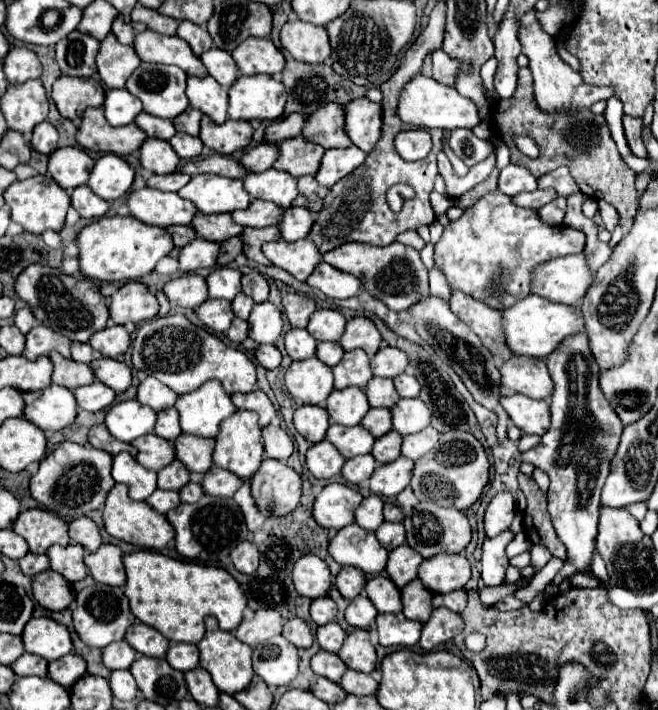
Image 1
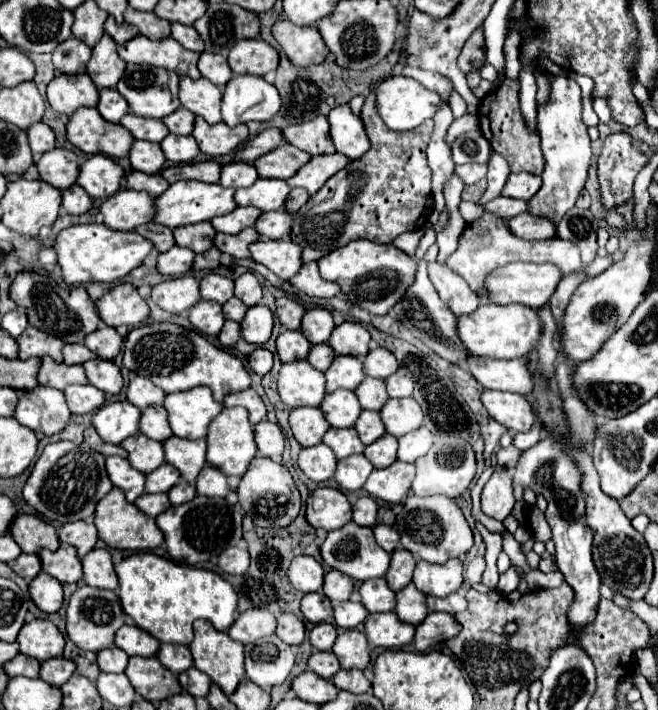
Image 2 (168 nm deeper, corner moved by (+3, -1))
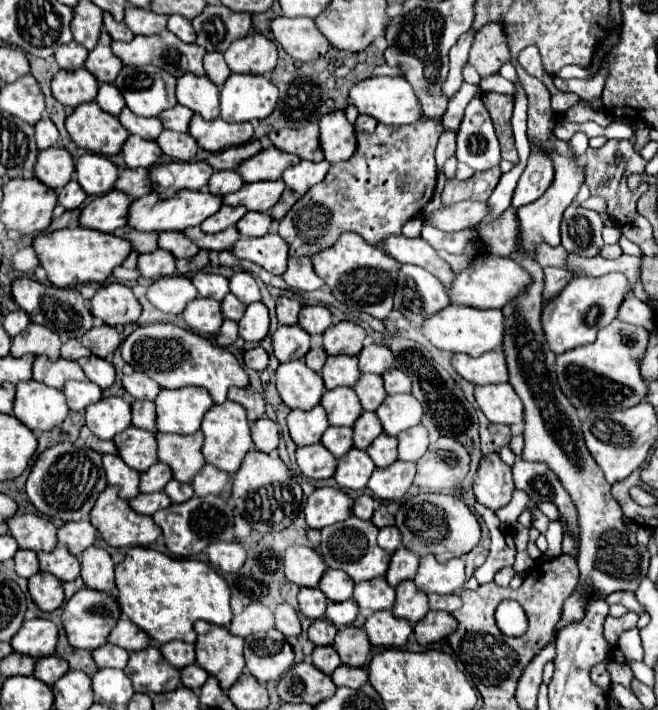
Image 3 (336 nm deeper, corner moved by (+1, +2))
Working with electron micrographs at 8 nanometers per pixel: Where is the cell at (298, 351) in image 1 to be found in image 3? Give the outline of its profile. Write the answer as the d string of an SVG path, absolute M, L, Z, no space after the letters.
M298 324L278 326L278 330L272 336L272 348L274 348L274 356L280 362L288 362L296 358L300 360L310 350L310 334L306 334L306 330L302 330Z

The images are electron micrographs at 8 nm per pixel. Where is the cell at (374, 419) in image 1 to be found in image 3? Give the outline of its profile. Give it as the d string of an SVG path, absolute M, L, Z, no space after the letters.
M364 412L352 426L352 430L354 430L354 446L360 450L366 450L382 434L382 426L374 412Z

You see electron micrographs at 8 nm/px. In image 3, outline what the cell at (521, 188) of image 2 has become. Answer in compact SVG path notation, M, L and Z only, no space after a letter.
M530 154L528 158L528 166L522 172L518 186L514 190L514 198L512 198L512 206L520 208L524 204L534 202L536 198L540 198L548 186L554 180L554 170L552 170L552 162L550 158L542 158L542 154Z

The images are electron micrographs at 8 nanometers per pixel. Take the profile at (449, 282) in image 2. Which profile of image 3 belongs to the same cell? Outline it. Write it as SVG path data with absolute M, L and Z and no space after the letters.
M404 234L388 236L382 242L382 248L388 256L392 256L398 262L418 264L426 270L430 270L438 280L442 280L444 286L450 286L450 278L454 278L452 268L442 262L442 258L436 254L436 250L422 238L406 238Z

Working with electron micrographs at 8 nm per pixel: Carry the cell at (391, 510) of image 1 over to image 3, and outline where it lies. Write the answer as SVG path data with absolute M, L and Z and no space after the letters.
M378 506L374 516L372 516L372 522L378 526L378 528L384 528L384 526L394 526L394 516L386 512L386 506Z

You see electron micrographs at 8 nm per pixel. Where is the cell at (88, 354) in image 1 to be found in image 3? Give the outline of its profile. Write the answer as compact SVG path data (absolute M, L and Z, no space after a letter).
M68 340L62 344L60 348L60 356L66 358L66 360L78 360L82 356L90 356L90 350L86 350L80 340Z

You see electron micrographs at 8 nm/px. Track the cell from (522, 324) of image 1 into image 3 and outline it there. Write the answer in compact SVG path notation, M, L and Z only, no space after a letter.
M450 304L436 314L428 316L422 326L422 334L436 346L438 350L450 352L466 352L470 356L478 356L482 352L502 348L502 334L504 334L504 318L502 310L474 310L470 306Z

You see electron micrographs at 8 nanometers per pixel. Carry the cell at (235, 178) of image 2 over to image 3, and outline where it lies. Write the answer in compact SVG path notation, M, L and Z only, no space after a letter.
M222 170L222 172L214 172L214 178L210 178L208 182L208 192L210 194L230 194L242 188L242 176L236 174L234 170Z

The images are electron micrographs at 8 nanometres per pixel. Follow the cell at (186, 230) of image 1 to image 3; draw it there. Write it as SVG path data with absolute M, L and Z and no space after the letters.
M128 226L118 228L118 230L114 230L112 234L118 236L118 238L128 240L128 242L132 244L132 250L138 252L138 254L156 250L156 238L158 238L158 234L138 234L138 230L130 230Z

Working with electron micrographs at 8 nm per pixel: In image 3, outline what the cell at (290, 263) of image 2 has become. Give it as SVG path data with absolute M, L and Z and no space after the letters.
M268 234L262 238L240 238L230 252L234 252L236 258L250 260L276 276L284 274L288 262L288 246L278 234Z

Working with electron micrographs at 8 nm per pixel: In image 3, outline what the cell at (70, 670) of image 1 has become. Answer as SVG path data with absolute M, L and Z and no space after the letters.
M44 656L44 658L38 658L36 660L36 666L34 666L34 676L42 682L46 682L48 686L52 686L62 674L68 672L68 666L66 666L66 660L58 658L58 656Z

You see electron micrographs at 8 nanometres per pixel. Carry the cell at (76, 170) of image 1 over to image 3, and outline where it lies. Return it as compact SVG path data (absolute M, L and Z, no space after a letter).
M46 148L40 150L34 172L42 184L58 190L66 186L66 182L72 178L74 160L66 148Z

